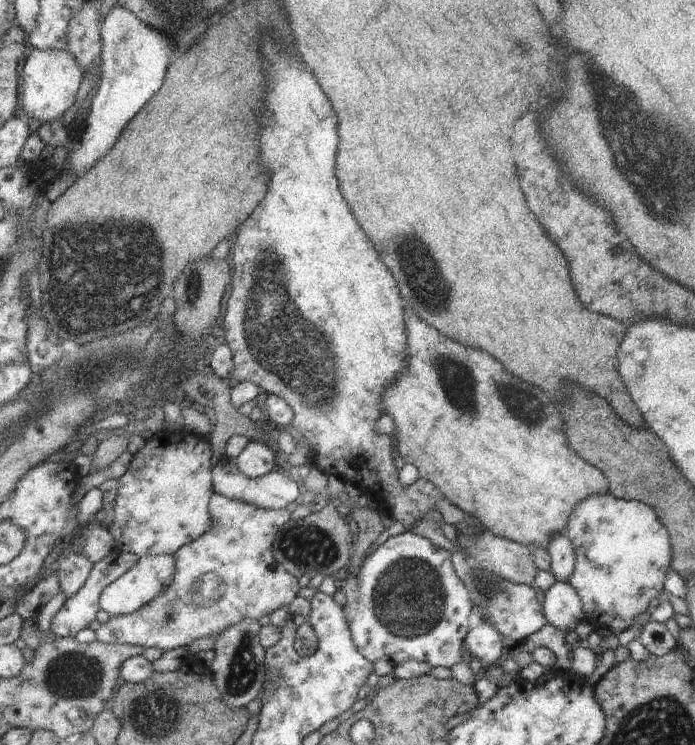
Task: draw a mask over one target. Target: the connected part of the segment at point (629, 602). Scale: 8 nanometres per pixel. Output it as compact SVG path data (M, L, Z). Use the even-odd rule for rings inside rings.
M609 493L591 495L572 508L562 534L574 546L574 567L568 583L581 601L585 622L617 635L631 628L639 614L650 611L649 600L657 598L664 590L663 580L670 569L671 554L668 532L650 506L639 501L618 499Z

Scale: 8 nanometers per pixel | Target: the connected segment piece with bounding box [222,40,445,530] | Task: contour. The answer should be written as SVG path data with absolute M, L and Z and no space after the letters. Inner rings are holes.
M273 40L265 42L263 52L269 56L267 68L269 68L269 76L271 76L271 84L269 84L271 90L269 90L267 102L263 106L265 114L263 114L263 138L261 138L261 152L263 154L261 154L261 158L263 158L263 164L271 172L271 186L269 186L269 196L261 202L261 208L257 208L257 212L253 212L253 216L249 216L249 220L243 223L233 241L231 292L222 323L226 331L222 336L231 350L234 365L230 373L231 384L235 382L237 385L241 381L253 381L264 388L267 395L277 395L283 398L295 413L291 428L299 431L307 440L312 442L313 463L317 469L340 476L345 483L350 482L351 485L365 489L369 494L372 494L374 499L378 500L380 507L387 512L392 520L398 520L405 530L409 530L423 521L421 518L427 512L437 511L437 502L445 497L439 492L436 485L427 479L419 479L412 485L401 486L401 482L399 482L400 464L397 463L397 460L393 460L393 444L396 445L396 441L392 436L379 434L375 430L379 418L386 414L383 406L386 392L389 387L392 387L392 384L395 384L395 380L399 380L403 376L405 368L409 366L407 360L407 356L409 356L408 332L405 324L407 310L403 310L401 294L399 294L399 288L397 288L393 274L379 260L380 256L373 248L373 242L367 238L363 228L357 224L349 204L345 202L345 198L339 190L337 150L339 150L341 140L339 140L339 118L337 118L335 108L331 106L331 100L325 96L325 92L321 90L315 76L309 74L307 70L303 70L303 66L295 58L285 58L279 54L279 46Z

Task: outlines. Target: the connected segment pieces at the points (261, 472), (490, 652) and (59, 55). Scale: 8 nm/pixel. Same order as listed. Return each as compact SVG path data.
M251 441L238 456L236 463L249 478L267 476L277 468L276 454L262 443Z
M487 623L469 631L464 640L464 648L472 658L481 662L485 670L497 666L497 659L502 660L506 652L500 643L496 627Z
M33 49L22 69L22 106L26 117L37 118L41 124L57 122L77 102L84 68L77 57L67 49Z

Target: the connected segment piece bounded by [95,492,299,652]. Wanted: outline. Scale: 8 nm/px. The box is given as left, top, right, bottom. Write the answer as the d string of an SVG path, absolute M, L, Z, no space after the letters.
M219 493L210 498L210 515L214 520L212 529L185 545L175 553L177 572L174 581L151 603L131 615L112 615L95 631L97 640L118 645L137 645L143 648L159 648L162 652L191 646L193 640L203 636L216 639L227 628L243 619L261 620L281 607L289 607L299 594L299 580L277 562L272 548L273 541L282 526L291 518L292 512L283 509L267 509L237 500Z

